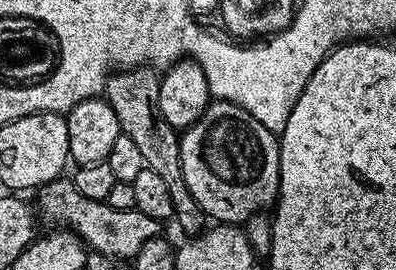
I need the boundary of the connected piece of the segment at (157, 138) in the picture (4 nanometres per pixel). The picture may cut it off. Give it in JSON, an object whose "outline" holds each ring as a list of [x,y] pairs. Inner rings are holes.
{"outline":[[[150,66],[123,69],[115,74],[108,78],[105,98],[107,104],[113,109],[113,113],[117,113],[120,132],[137,144],[141,157],[145,157],[145,167],[153,169],[153,173],[163,178],[165,186],[169,188],[169,198],[173,200],[174,222],[179,222],[180,229],[185,233],[184,236],[194,237],[200,234],[205,216],[200,211],[197,201],[193,201],[193,193],[189,193],[185,185],[185,173],[181,173],[180,132],[171,127],[169,121],[165,121],[165,117],[161,117],[160,76]]]}

